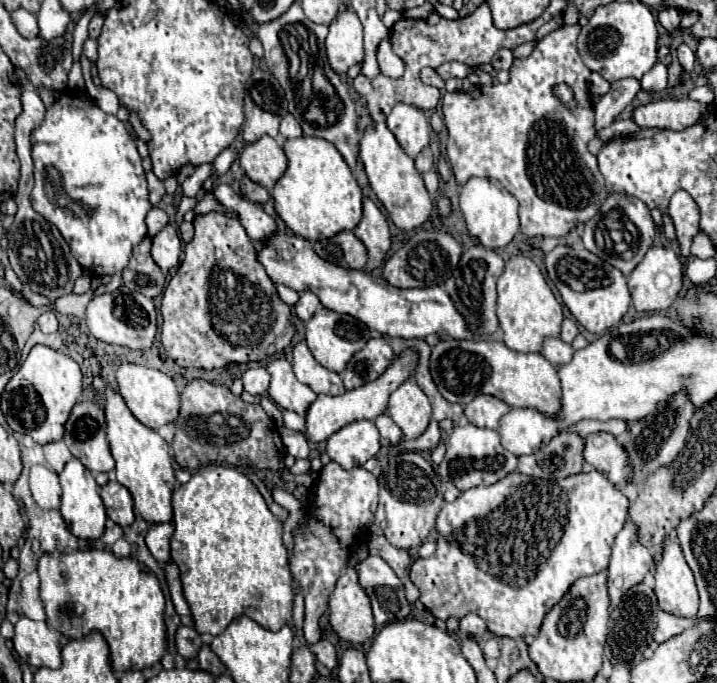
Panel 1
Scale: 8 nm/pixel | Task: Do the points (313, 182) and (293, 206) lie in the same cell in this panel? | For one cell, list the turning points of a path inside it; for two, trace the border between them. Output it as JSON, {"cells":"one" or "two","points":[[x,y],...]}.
{"cells":"one","points":[[301,190]]}

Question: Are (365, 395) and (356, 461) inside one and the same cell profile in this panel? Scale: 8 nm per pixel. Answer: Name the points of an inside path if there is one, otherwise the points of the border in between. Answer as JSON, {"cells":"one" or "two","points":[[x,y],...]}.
{"cells":"two","points":[[325,443],[329,437],[333,436],[333,433],[342,429],[345,425],[349,425],[349,423],[374,420]]}

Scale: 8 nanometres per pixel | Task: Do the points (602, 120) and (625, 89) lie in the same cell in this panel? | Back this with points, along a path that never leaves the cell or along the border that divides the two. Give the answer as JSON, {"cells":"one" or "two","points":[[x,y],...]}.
{"cells":"one","points":[[616,107]]}

